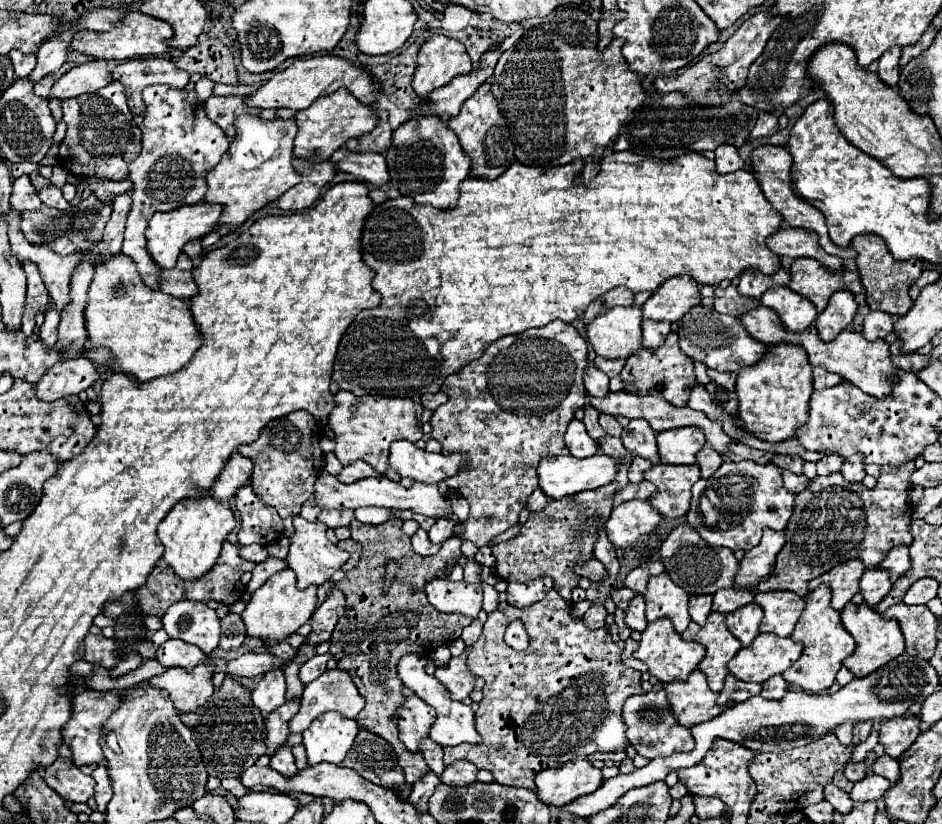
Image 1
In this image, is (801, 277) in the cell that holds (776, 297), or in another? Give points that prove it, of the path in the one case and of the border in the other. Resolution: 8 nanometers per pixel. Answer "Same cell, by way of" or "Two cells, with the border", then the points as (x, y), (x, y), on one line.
Two cells, with the border (787, 287), (796, 292), (796, 294), (810, 300), (819, 313)

